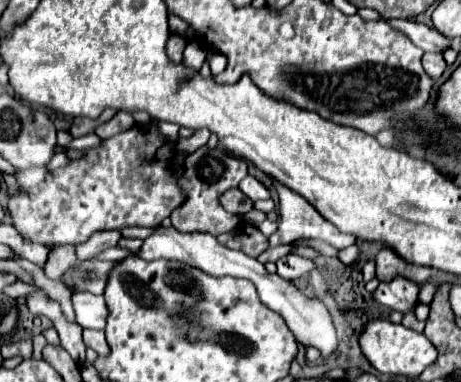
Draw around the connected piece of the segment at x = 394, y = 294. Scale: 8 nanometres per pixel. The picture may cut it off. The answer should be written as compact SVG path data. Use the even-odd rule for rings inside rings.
M393 280L391 284L379 284L373 298L389 310L407 314L419 302L419 286L411 284L411 280Z

